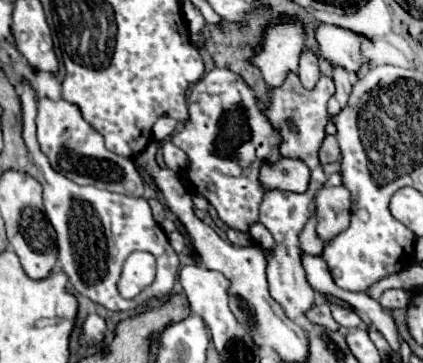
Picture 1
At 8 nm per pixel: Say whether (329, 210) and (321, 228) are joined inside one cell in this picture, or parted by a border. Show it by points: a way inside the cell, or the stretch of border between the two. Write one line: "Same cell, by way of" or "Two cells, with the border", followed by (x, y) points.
Same cell, by way of (330, 221)

